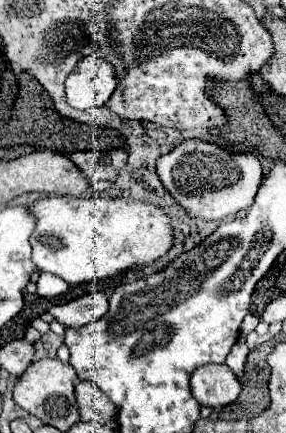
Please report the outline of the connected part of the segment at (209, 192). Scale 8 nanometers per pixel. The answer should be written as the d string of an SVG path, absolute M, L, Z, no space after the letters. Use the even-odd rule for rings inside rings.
M188 139L176 145L170 153L158 159L160 181L172 197L192 215L204 221L222 221L228 215L236 215L248 209L260 187L262 163L254 153L234 153L224 145L202 139ZM214 155L220 155L220 163L214 163Z

